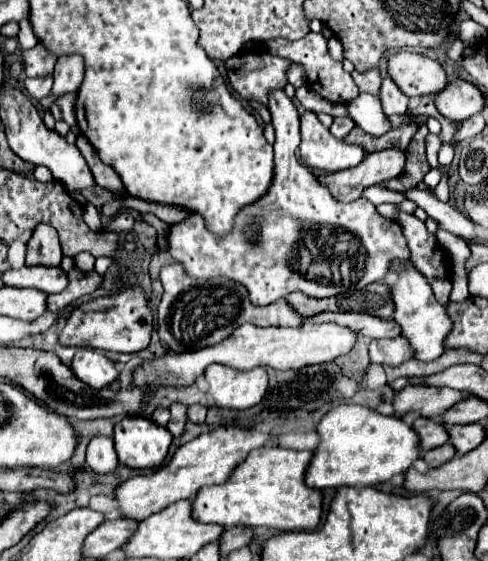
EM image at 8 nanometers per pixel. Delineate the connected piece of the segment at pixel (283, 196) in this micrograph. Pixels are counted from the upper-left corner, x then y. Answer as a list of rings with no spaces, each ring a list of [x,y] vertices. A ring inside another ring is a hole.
[[[271,90],[267,106],[271,112],[271,124],[275,128],[275,174],[273,174],[273,182],[269,186],[269,194],[265,194],[265,198],[259,198],[259,202],[255,202],[253,206],[245,206],[245,210],[241,210],[241,214],[237,214],[237,218],[233,222],[233,230],[229,234],[225,234],[225,238],[217,238],[217,234],[209,234],[209,230],[205,230],[205,222],[201,220],[199,214],[191,214],[187,220],[173,224],[171,232],[169,232],[169,252],[173,254],[173,258],[177,262],[181,262],[185,266],[185,272],[193,278],[209,280],[209,278],[225,276],[229,280],[241,282],[249,290],[251,302],[257,306],[271,304],[295,290],[305,292],[307,296],[313,296],[313,298],[327,298],[327,296],[337,296],[337,294],[343,294],[349,290],[361,290],[371,282],[381,282],[385,278],[385,274],[389,272],[389,264],[393,258],[409,258],[409,248],[407,248],[405,236],[401,232],[401,226],[393,220],[381,218],[377,214],[375,206],[367,198],[359,198],[349,204],[343,204],[343,202],[337,202],[335,198],[331,198],[329,190],[317,182],[313,172],[307,166],[301,166],[301,162],[297,160],[295,152],[297,152],[301,136],[299,136],[299,112],[295,110],[293,102],[285,96],[283,90]],[[315,224],[333,224],[333,240],[345,242],[345,278],[343,278],[343,282],[337,282],[337,284],[335,282],[311,282],[311,280],[305,280],[303,274],[299,274],[291,268],[295,246],[299,246],[299,242],[301,242],[301,230],[305,226],[315,226]]]

